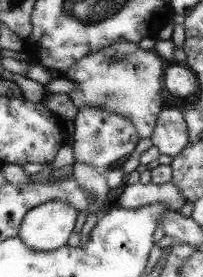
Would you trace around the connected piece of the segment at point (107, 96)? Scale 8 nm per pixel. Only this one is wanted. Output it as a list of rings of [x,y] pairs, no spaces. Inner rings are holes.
[[[119,42],[101,48],[100,51],[85,55],[77,60],[69,69],[65,69],[65,79],[75,83],[75,89],[67,95],[77,110],[81,106],[100,107],[102,110],[122,115],[135,126],[139,138],[148,138],[155,127],[156,117],[163,102],[159,94],[164,91],[162,87],[162,71],[167,63],[153,50],[140,49],[137,43]]]

